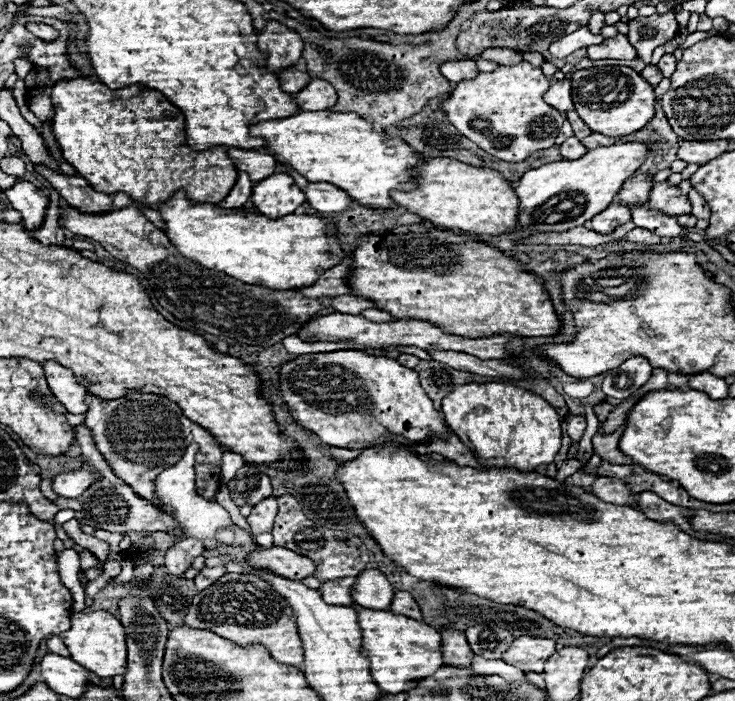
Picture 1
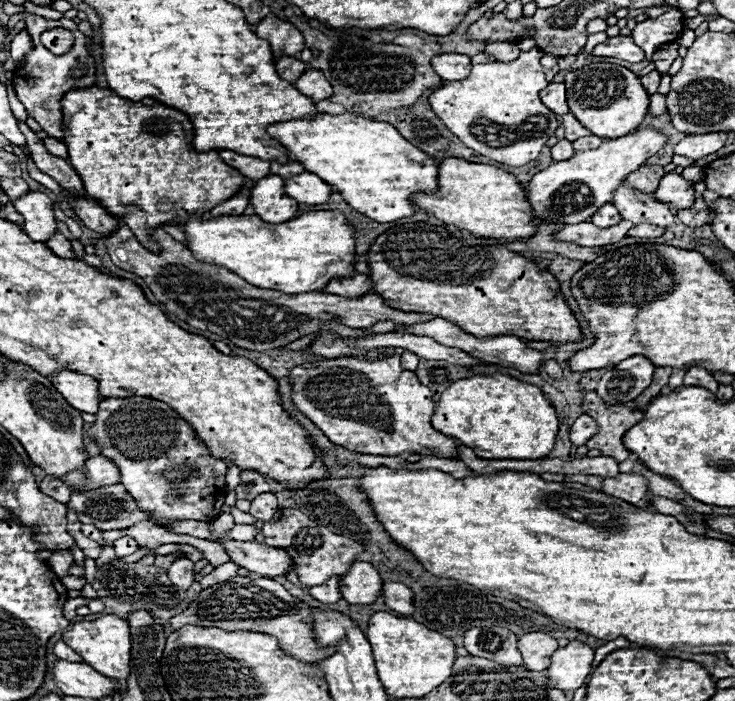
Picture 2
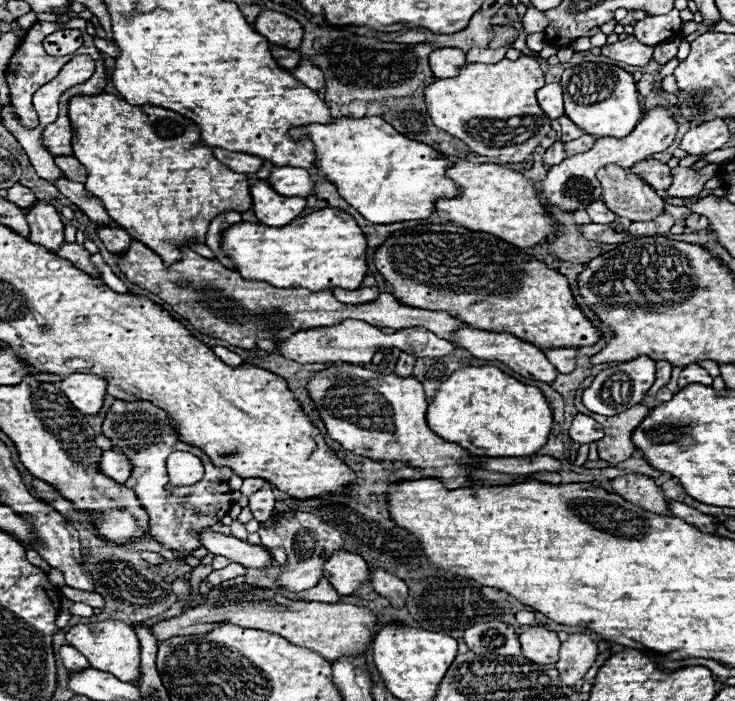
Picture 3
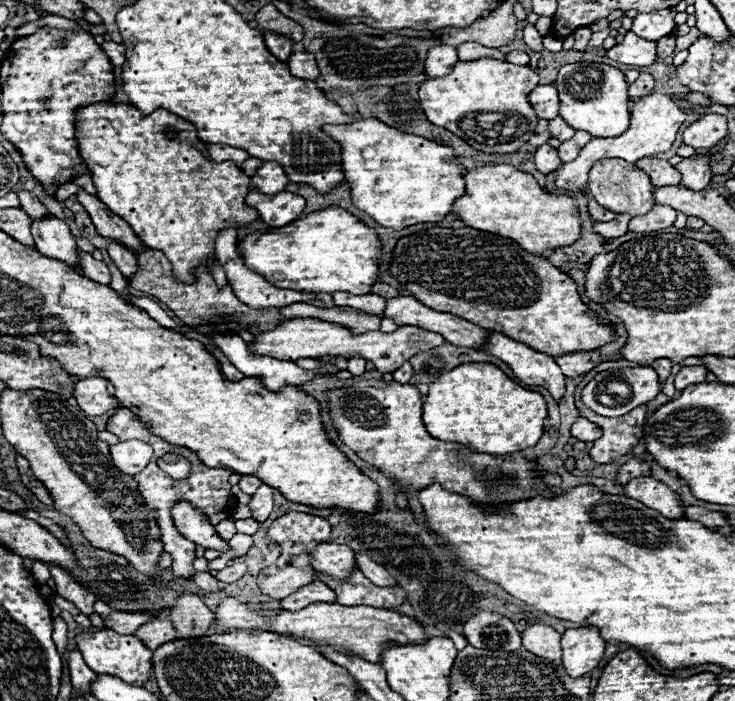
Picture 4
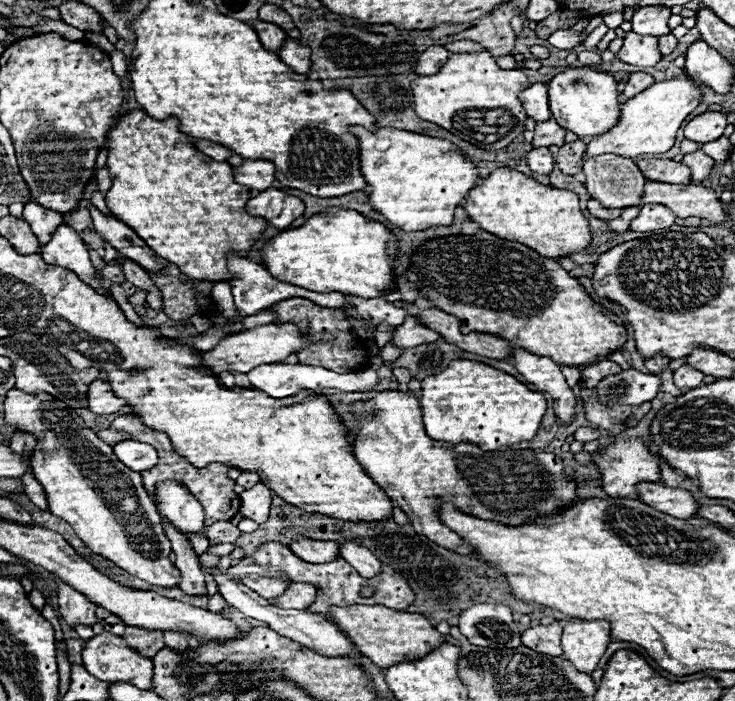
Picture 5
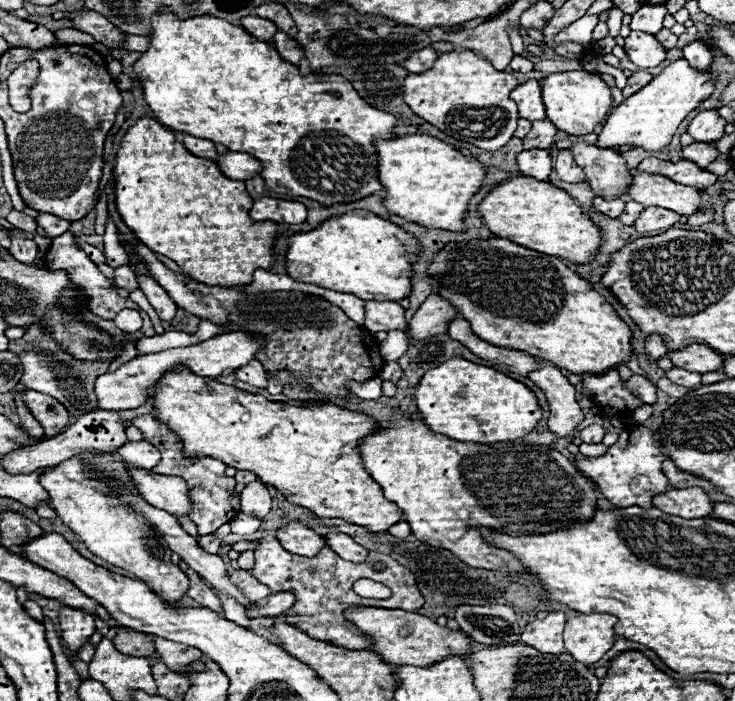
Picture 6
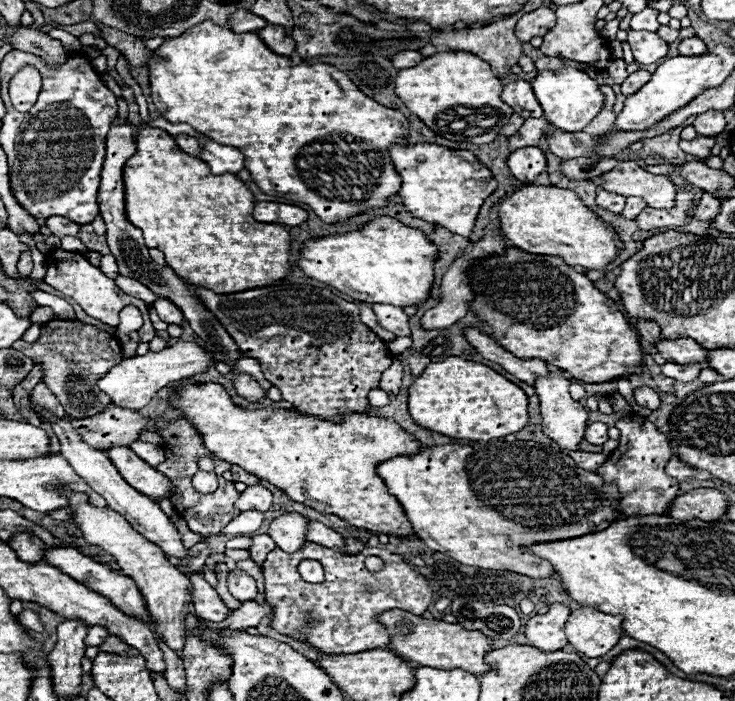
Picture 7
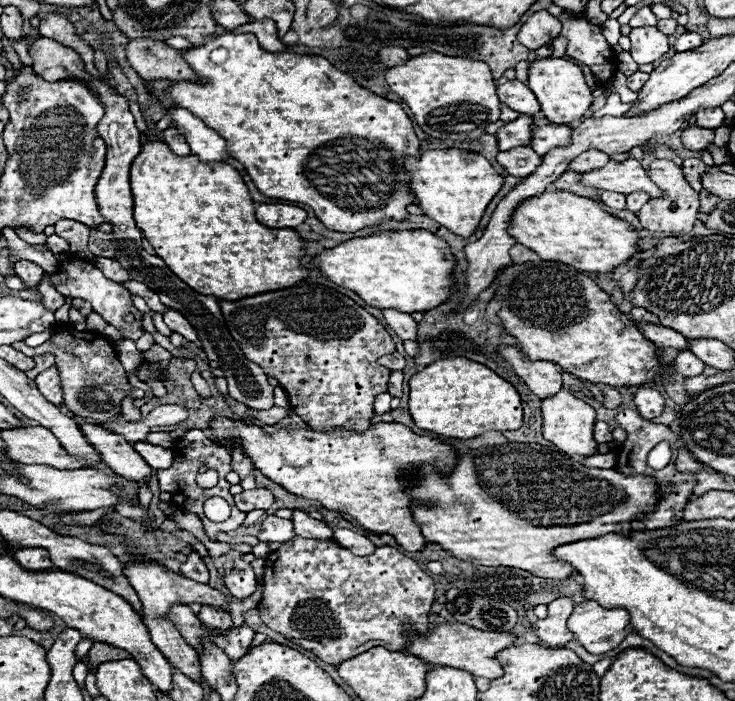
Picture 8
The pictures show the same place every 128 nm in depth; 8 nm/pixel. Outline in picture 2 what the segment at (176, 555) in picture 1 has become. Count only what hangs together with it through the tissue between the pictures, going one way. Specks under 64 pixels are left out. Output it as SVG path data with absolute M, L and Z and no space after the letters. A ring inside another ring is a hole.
M180 556L168 570L168 578L172 580L174 586L180 586L182 590L188 590L190 584L194 582L194 562L188 560L186 556Z

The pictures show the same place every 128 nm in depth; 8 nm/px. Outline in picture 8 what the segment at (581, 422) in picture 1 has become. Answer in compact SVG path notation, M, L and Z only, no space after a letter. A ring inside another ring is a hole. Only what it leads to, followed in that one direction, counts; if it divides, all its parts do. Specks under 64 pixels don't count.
M596 422L594 438L596 438L598 444L602 444L602 442L610 442L610 440L612 440L612 432L610 432L610 428L608 428L606 422Z

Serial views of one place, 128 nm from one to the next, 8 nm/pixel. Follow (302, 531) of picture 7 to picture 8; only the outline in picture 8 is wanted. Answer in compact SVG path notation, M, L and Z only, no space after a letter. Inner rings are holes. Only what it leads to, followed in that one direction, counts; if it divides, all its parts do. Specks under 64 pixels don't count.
M268 516L262 522L262 530L258 534L260 542L288 542L294 536L294 526L290 520L286 518L278 518L278 516Z

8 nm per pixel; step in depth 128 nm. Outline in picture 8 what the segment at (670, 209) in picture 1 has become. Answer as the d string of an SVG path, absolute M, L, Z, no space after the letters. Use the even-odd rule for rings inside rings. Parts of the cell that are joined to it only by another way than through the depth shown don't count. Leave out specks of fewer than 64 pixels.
M688 124L682 132L682 142L688 150L704 150L712 144L714 130L704 130L696 124Z

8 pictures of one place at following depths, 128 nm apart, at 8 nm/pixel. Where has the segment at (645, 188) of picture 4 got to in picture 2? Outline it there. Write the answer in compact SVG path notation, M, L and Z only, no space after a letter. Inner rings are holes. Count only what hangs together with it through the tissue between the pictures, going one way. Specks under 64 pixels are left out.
M622 182L614 190L612 204L618 208L620 216L624 220L630 220L634 224L656 224L662 228L668 228L674 222L674 216L668 208L668 204L658 202L652 194L644 194L626 182Z

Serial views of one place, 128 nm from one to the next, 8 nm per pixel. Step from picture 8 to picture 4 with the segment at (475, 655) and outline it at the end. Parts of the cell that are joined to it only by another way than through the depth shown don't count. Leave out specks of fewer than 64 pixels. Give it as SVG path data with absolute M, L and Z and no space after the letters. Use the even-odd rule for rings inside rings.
M224 598L214 618L214 630L226 628L266 628L268 632L278 632L298 640L314 640L326 642L330 646L344 646L352 654L362 654L362 658L368 662L380 662L384 648L390 644L420 644L430 640L430 634L424 632L420 622L400 612L368 606L340 606L328 602L314 602L298 612L270 612L262 608L252 608L250 604L242 604L236 598Z

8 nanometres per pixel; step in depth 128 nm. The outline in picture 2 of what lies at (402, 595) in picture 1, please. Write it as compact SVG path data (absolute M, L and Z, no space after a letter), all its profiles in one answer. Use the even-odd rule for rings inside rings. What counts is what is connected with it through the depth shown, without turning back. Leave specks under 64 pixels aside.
M384 580L382 584L382 596L384 596L384 602L388 608L404 614L404 616L410 616L414 606L412 606L412 590L402 584L402 582L392 582L392 580Z

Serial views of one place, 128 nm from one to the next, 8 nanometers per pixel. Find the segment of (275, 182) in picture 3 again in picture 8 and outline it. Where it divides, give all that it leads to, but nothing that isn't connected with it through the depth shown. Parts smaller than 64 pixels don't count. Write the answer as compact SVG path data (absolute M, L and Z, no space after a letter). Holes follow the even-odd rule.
M170 106L168 112L172 116L172 126L186 138L192 154L202 162L222 162L228 156L224 138L220 138L214 130L208 130L200 118L192 116L192 112L176 106Z

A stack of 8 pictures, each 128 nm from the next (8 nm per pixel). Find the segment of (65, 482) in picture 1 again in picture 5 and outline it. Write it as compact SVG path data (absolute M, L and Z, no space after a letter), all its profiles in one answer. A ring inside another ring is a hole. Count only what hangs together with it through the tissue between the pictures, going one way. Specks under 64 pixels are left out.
M124 440L114 446L114 454L120 462L124 462L130 470L144 472L158 464L158 454L150 444L138 440Z

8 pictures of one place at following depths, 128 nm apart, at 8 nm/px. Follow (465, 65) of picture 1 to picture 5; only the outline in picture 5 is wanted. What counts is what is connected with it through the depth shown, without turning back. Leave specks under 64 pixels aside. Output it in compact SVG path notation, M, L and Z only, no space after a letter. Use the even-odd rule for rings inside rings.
M430 46L428 50L422 52L420 60L416 62L416 74L420 76L430 76L430 74L436 74L440 70L440 66L448 60L450 52L444 48L444 46Z

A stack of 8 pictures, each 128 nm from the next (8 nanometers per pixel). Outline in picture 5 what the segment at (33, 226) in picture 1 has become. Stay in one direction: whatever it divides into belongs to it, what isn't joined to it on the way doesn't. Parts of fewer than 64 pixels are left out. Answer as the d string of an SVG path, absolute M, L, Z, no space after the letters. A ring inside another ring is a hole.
M62 224L52 234L52 240L46 246L42 246L42 258L48 264L54 264L54 266L62 266L62 268L72 270L82 282L90 284L98 294L104 294L104 296L112 298L110 290L100 280L100 272L90 262L86 244L76 234L76 230L72 230L70 226Z

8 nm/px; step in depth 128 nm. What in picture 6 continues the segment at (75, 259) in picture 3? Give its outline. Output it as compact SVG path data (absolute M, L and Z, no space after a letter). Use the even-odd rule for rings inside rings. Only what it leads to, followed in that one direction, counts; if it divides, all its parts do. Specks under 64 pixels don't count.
M120 266L114 270L114 284L118 288L124 288L128 292L134 292L138 286L138 280L136 280L136 274L132 270L128 270L128 266Z

